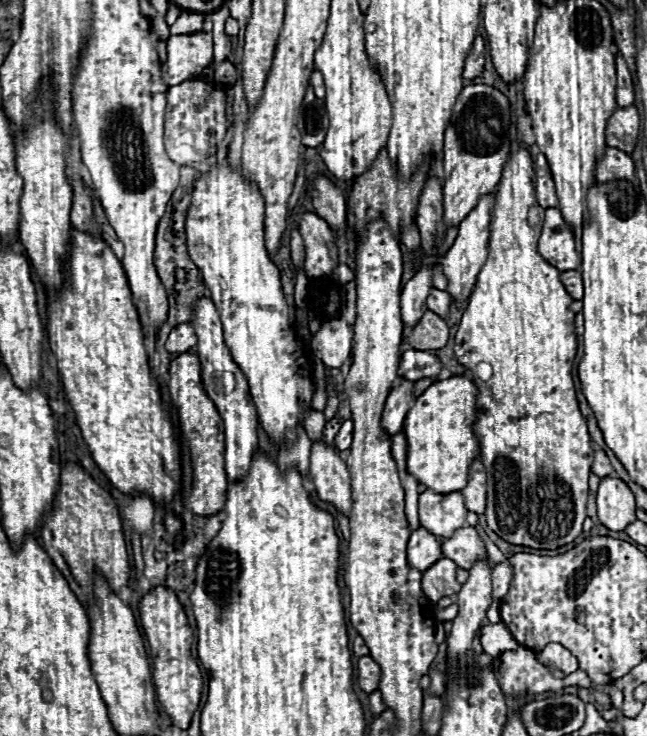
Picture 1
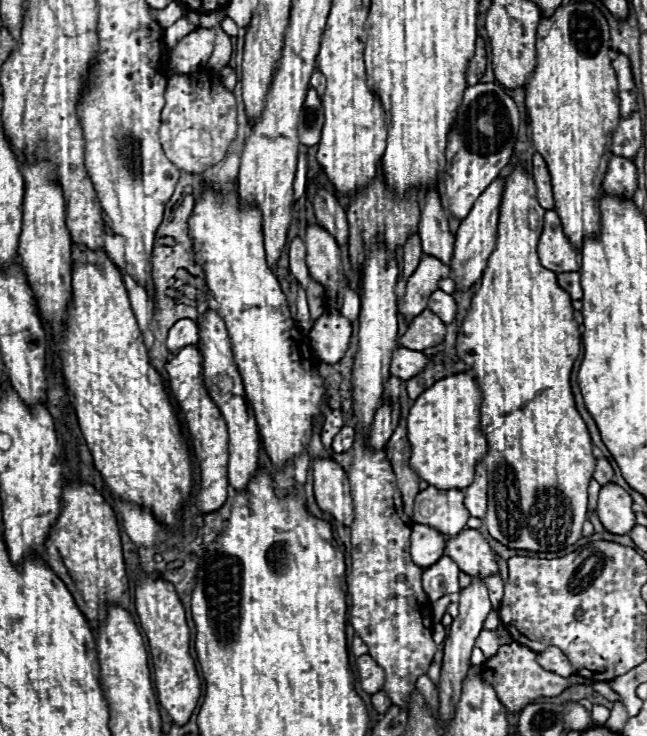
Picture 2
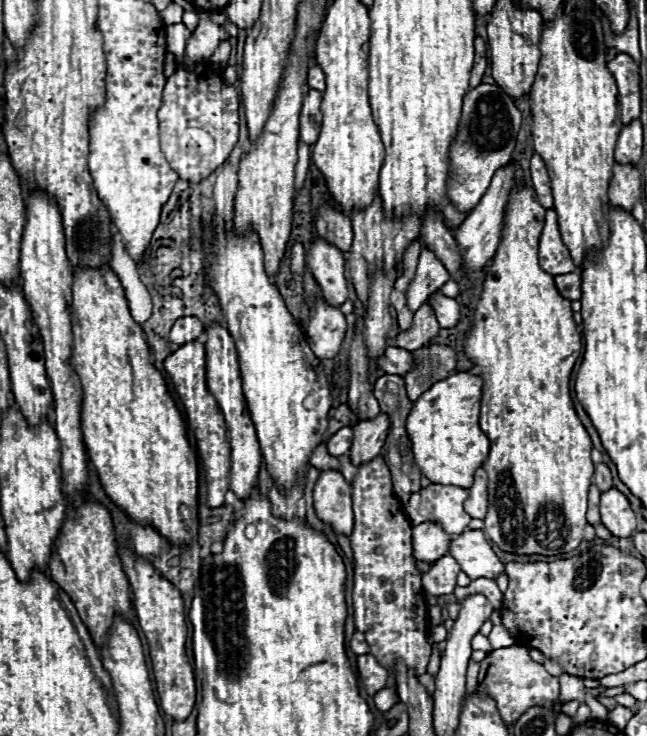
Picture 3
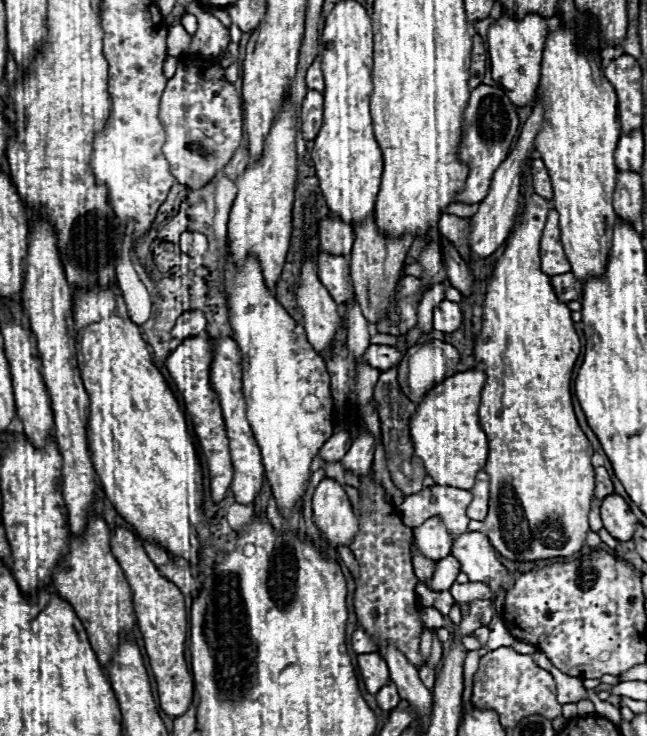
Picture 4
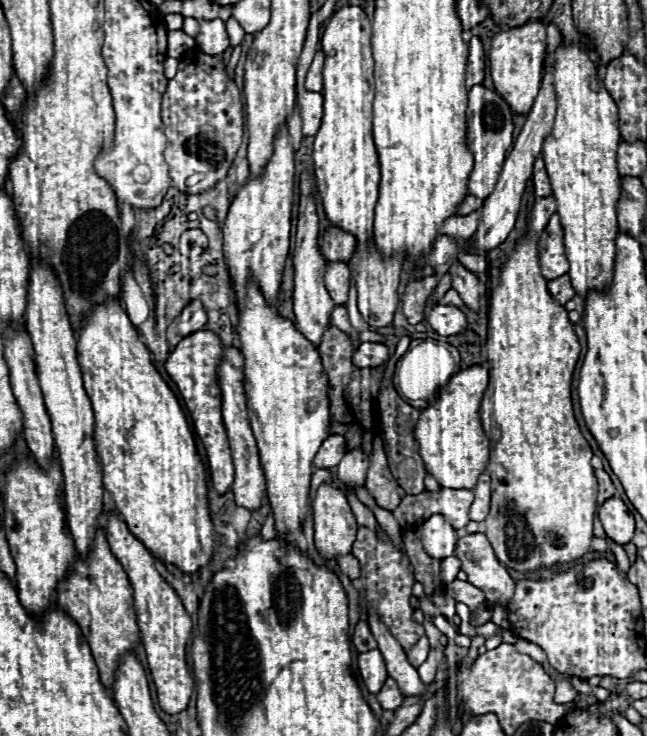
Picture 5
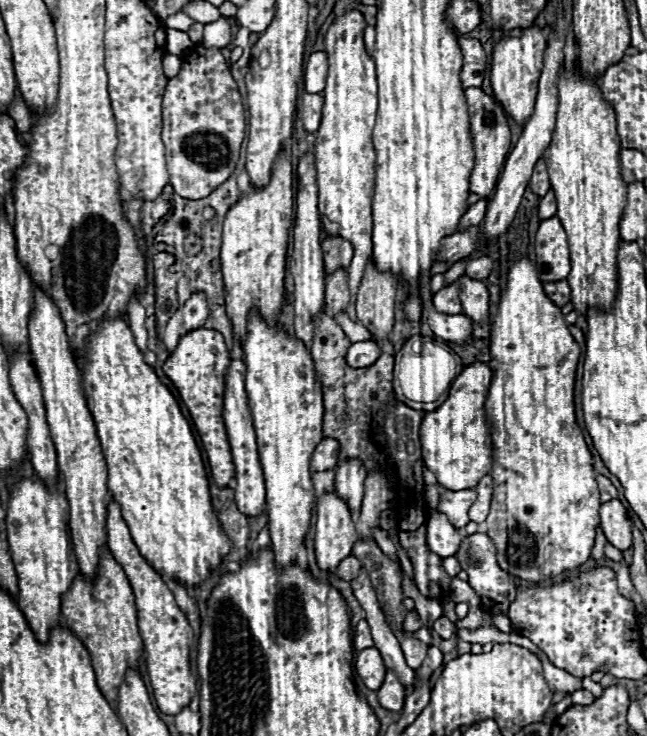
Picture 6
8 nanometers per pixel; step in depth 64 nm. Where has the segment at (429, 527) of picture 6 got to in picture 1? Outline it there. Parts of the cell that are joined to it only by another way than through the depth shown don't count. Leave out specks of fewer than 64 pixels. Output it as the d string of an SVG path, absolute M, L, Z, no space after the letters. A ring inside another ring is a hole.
M424 528L414 530L408 542L408 564L424 572L440 558L442 558L440 540L432 538L432 534L428 534L428 530Z

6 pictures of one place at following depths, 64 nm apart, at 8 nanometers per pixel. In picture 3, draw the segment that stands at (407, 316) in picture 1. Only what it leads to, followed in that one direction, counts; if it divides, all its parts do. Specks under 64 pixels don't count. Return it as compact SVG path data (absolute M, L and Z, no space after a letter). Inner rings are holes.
M424 248L420 254L416 276L406 290L408 308L416 312L422 304L426 304L428 296L434 294L446 280L450 280L450 274L444 268L444 264L430 250Z

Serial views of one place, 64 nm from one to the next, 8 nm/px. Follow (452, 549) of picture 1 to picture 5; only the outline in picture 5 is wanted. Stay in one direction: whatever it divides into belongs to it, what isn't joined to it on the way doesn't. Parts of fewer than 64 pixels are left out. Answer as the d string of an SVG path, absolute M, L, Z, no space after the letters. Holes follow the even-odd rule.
M466 534L458 538L454 556L460 558L462 570L468 574L468 582L484 590L490 606L508 602L514 594L514 580L508 570L498 562L486 534Z

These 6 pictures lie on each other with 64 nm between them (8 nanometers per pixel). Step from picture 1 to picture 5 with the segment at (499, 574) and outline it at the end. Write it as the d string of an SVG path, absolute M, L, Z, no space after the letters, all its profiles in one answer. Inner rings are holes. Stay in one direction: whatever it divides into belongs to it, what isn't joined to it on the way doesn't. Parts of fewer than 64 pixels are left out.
M454 580L452 586L460 586L460 590L456 592L456 600L464 602L470 610L474 610L482 600L484 600L484 592L476 586L472 586L470 582L462 582L462 580Z

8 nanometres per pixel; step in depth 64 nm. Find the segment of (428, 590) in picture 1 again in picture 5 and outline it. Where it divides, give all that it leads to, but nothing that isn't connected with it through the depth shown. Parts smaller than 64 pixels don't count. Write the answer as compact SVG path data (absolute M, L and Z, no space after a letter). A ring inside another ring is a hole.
M448 556L440 562L440 572L438 572L438 584L446 586L452 580L456 580L456 574L460 572L460 560L456 556Z

